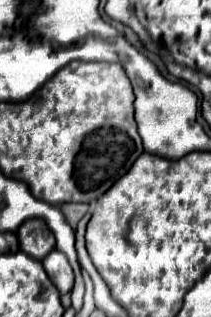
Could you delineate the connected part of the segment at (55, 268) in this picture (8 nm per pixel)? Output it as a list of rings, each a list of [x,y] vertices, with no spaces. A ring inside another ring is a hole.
[[[53,250],[43,260],[43,268],[45,268],[47,276],[51,278],[51,282],[55,284],[55,288],[59,290],[59,294],[71,292],[71,288],[73,288],[73,270],[71,270],[65,254],[61,254],[59,250]]]

